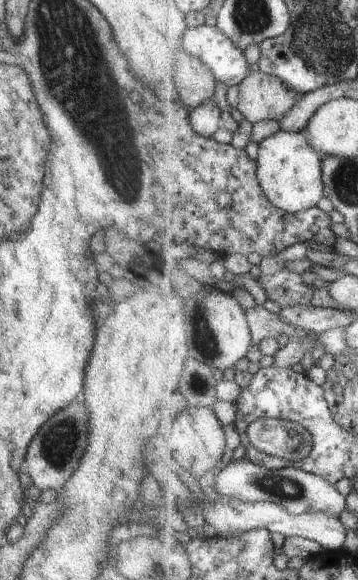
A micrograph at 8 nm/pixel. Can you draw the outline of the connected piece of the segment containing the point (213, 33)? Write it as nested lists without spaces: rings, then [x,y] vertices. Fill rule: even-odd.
[[[192,20],[184,34],[183,44],[186,51],[201,58],[216,79],[226,86],[239,85],[256,69],[249,64],[244,50],[217,25]]]

